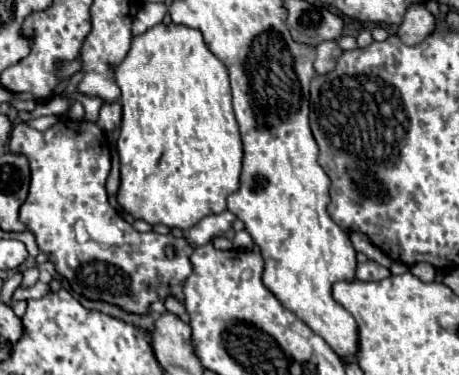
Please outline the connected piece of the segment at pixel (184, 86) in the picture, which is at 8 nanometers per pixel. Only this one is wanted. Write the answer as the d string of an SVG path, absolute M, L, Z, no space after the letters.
M157 24L133 36L125 60L115 68L115 82L121 88L123 106L123 124L117 140L121 158L117 202L135 220L181 230L191 228L209 214L221 214L227 196L239 188L243 144L231 106L227 68L211 54L203 34L183 24Z

